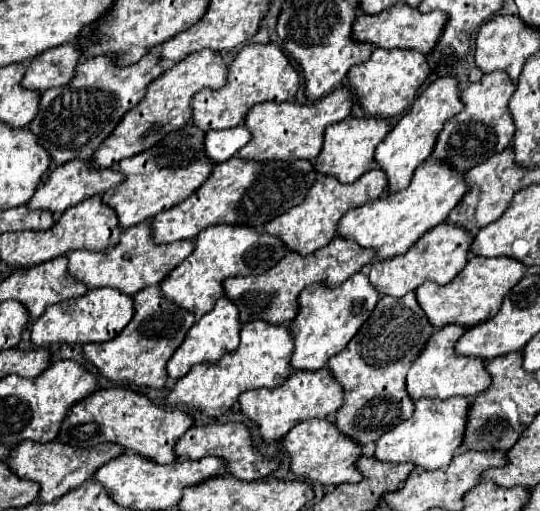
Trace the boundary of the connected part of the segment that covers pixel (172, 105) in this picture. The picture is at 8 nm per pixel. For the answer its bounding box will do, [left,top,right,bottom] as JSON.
[89,50,227,168]

